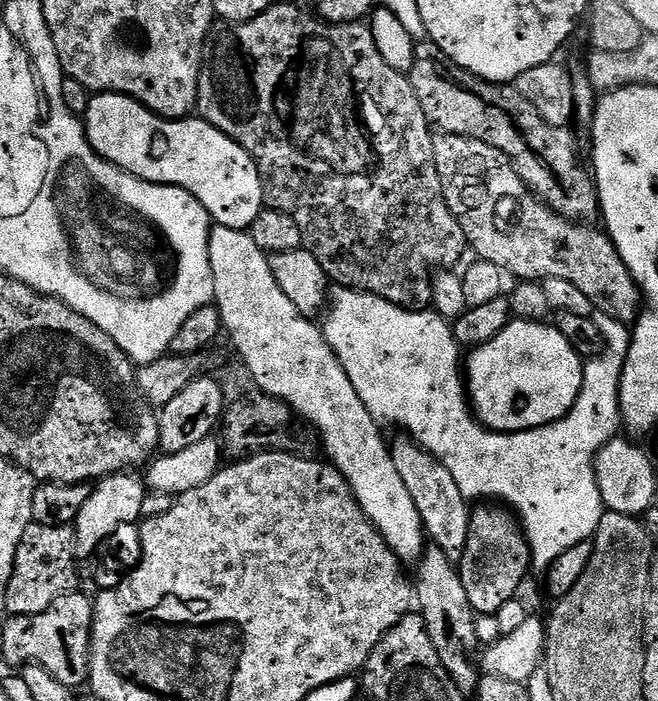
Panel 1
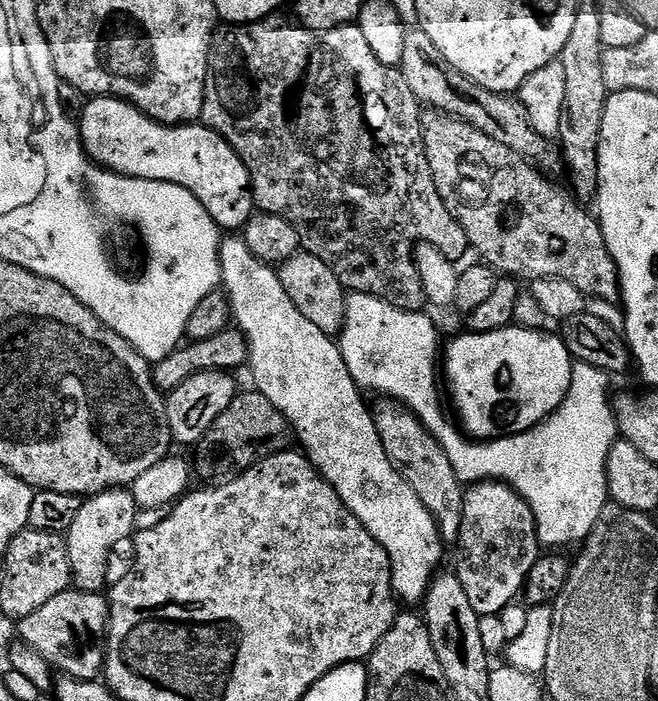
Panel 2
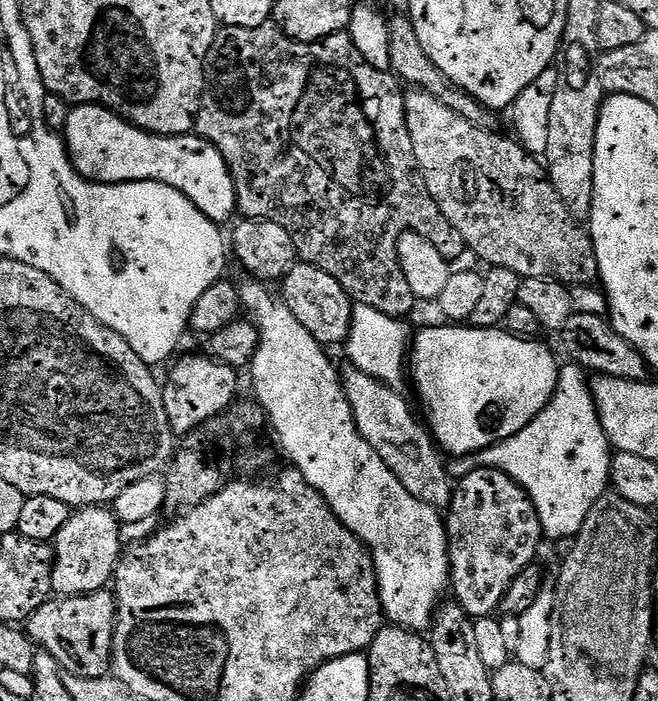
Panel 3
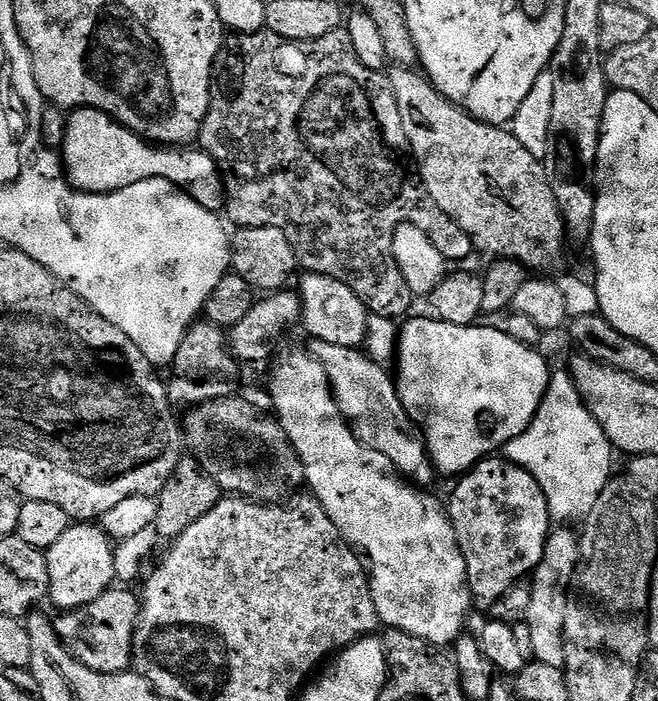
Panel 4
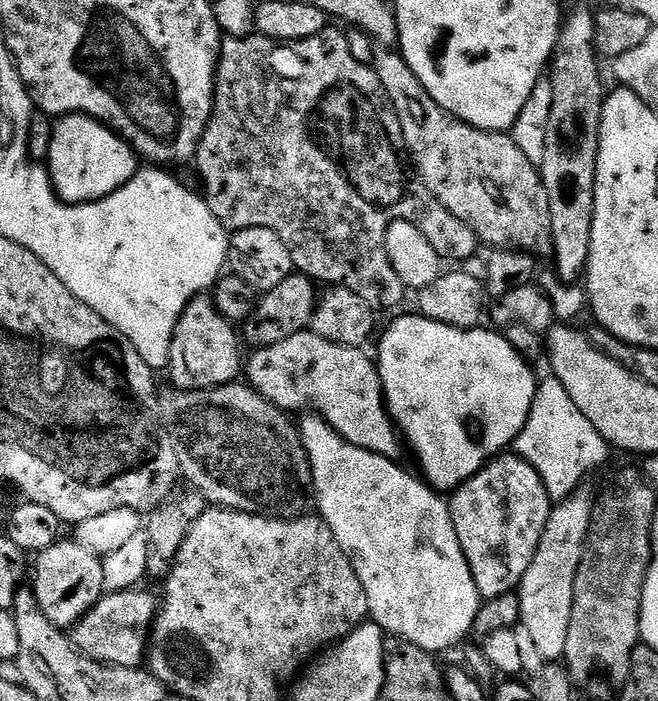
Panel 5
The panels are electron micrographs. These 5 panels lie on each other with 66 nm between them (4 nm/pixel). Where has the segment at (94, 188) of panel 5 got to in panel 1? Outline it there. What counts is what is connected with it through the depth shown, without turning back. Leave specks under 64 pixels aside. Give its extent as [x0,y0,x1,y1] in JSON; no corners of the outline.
[82,92,265,232]

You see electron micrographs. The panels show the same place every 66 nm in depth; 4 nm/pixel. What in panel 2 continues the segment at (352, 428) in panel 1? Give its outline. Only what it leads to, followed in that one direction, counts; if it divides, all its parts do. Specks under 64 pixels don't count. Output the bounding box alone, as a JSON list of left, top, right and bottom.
[218,238,445,606]

